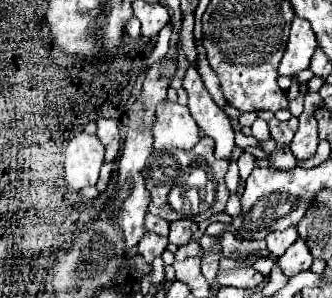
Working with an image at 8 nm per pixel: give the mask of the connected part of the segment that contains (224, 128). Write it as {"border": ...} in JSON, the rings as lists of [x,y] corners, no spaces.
{"border":[[[189,66],[183,78],[183,88],[189,94],[189,110],[199,128],[215,140],[215,156],[225,156],[231,160],[235,150],[235,130],[227,114],[213,102],[209,92],[203,86],[199,72]]]}

